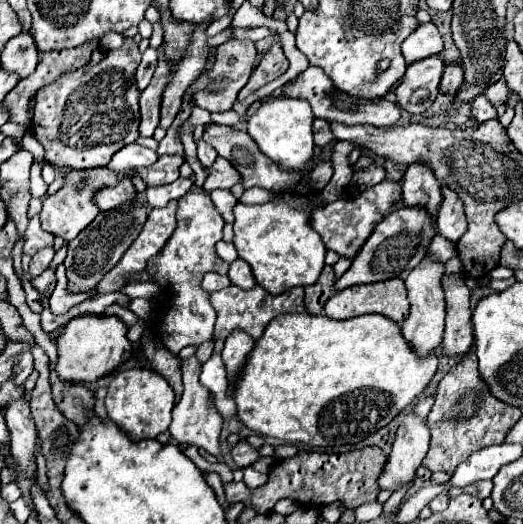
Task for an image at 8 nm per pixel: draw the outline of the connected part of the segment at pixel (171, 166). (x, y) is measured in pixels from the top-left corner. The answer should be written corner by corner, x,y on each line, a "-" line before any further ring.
161,156
159,162
153,166
153,168
161,168
165,170
165,184
171,184
179,178
179,168
183,164
183,158
181,156

